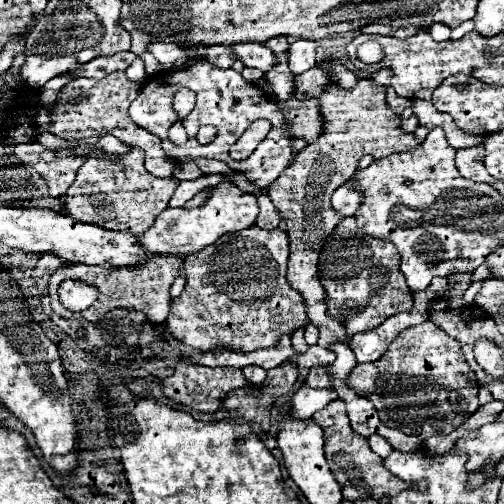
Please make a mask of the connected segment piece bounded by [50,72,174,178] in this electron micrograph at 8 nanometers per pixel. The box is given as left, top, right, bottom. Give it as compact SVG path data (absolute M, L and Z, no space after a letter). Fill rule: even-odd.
M114 72L104 76L102 80L90 80L90 78L76 78L68 86L62 88L58 104L52 108L52 134L64 138L64 140L82 140L90 136L102 136L112 134L120 138L122 142L142 148L146 152L146 170L156 178L168 178L174 170L174 160L166 156L166 152L160 146L160 140L156 136L150 136L150 132L144 132L138 124L134 124L128 116L128 106L132 100L140 94L144 88L142 82L130 82L124 72Z

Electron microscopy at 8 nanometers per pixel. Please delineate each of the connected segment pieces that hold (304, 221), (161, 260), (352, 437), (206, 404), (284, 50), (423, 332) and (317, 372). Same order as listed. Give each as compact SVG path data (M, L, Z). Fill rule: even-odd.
M358 80L352 92L344 92L340 84L332 84L322 92L320 106L324 116L324 134L294 156L292 166L288 166L278 180L268 186L268 196L278 208L286 222L290 236L290 260L288 260L288 284L304 296L308 308L308 318L320 328L318 344L330 348L334 342L348 344L348 334L344 324L334 320L326 308L326 294L320 292L324 286L318 278L318 256L326 238L336 228L342 214L330 206L330 198L338 186L350 180L358 168L362 156L370 154L374 158L384 158L392 152L414 150L422 144L414 134L402 130L402 118L386 106L384 88L372 88L370 80Z
M156 256L156 260L148 260L148 262L150 264L144 264L144 268L92 268L92 266L84 266L84 264L64 266L58 272L52 274L50 284L48 284L52 310L56 314L60 314L62 318L68 318L68 320L84 318L84 320L98 324L114 308L136 310L136 298L170 298L168 290L170 290L172 282L180 276L182 258L178 258L178 256ZM62 280L78 280L78 282L86 282L86 284L96 286L98 288L98 300L84 312L66 310L58 300L58 288L62 284Z
M334 400L330 402L324 410L316 412L312 416L312 420L316 424L322 426L324 430L324 438L326 438L326 460L330 464L330 470L334 474L334 478L338 480L340 488L342 488L342 496L344 500L350 502L358 502L358 500L382 500L382 498L394 498L396 494L400 494L402 490L407 489L409 485L402 482L400 478L392 476L384 464L382 458L376 456L370 446L368 440L354 434L348 414L346 414L346 404L342 400Z
M180 362L180 366L176 366L174 376L164 378L162 380L162 388L166 398L184 404L188 410L196 410L196 412L216 412L224 400L224 396L230 390L236 388L244 388L248 382L242 376L242 370L238 368L206 368L206 366L196 366L196 364L184 364Z
M278 36L278 38L274 38L272 42L266 42L266 46L276 54L276 56L280 56L280 58L286 58L288 56L288 38L284 36Z
M430 320L404 330L390 344L382 360L356 364L348 384L374 404L380 420L388 428L398 428L422 440L436 434L450 434L480 408L478 380L462 354L460 342L440 332Z
M314 366L314 368L310 368L310 374L306 378L306 384L310 388L326 388L326 386L330 386L328 368L326 366Z

